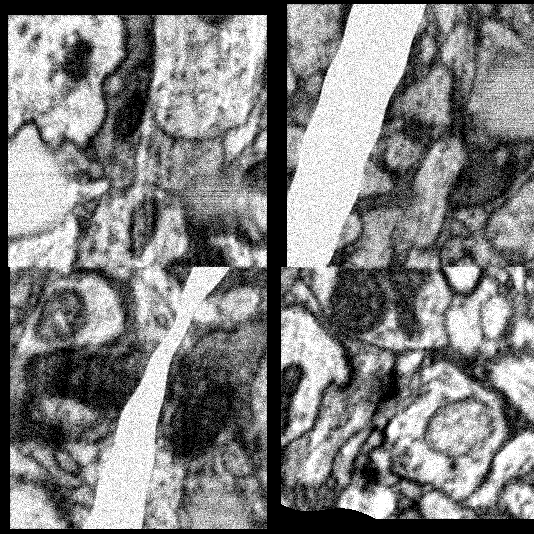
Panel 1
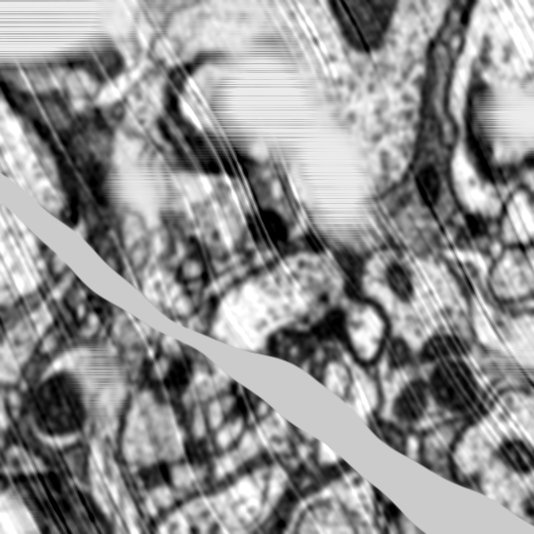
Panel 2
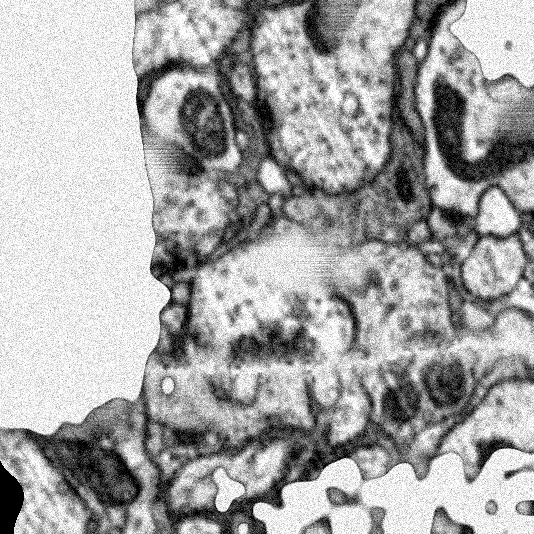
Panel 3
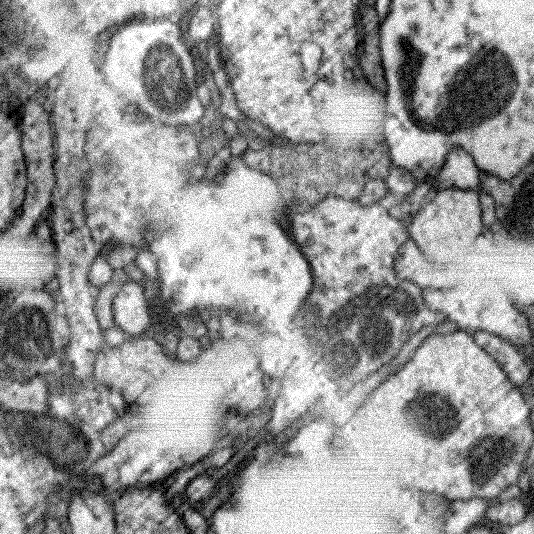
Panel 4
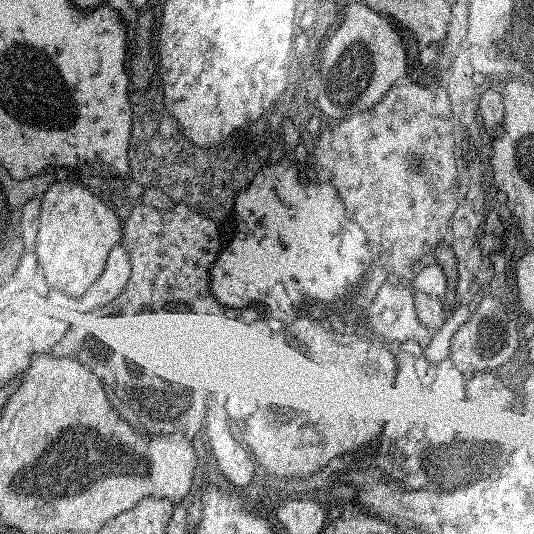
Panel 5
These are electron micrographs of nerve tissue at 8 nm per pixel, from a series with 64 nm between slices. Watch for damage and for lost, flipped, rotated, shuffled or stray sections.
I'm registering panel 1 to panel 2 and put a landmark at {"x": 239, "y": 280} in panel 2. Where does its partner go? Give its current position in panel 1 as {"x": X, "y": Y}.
{"x": 24, "y": 475}

